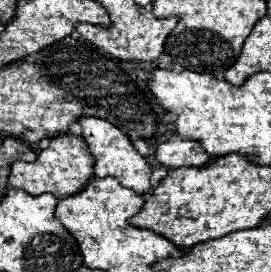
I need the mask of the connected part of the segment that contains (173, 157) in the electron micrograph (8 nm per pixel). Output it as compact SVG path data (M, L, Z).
M174 138L158 146L156 158L168 168L180 166L204 166L210 156L202 150L202 146L188 138Z

